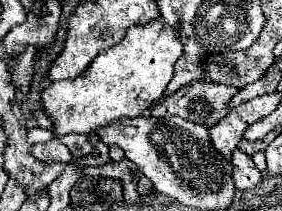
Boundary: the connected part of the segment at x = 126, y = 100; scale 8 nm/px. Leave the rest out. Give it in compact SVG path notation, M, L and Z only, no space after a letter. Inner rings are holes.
M161 16L143 26L131 26L127 36L101 52L79 78L51 82L43 90L43 110L53 120L55 136L65 136L69 132L89 134L121 116L141 116L163 96L173 66L181 56L183 44L179 40L179 28L169 26Z

